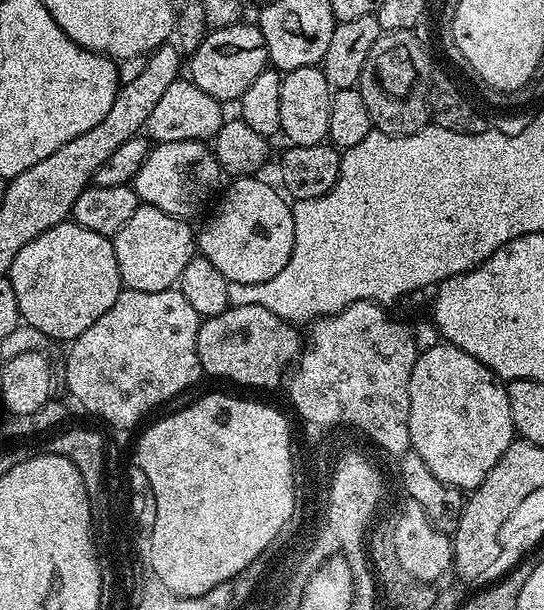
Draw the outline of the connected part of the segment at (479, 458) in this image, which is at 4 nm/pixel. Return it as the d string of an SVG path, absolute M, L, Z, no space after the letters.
M438 341L435 347L430 347L427 351L426 348L419 350L418 359L412 365L412 377L408 381L408 433L410 434L411 448L416 453L420 453L420 457L424 457L424 465L428 465L428 469L432 471L433 476L438 477L440 481L444 481L449 487L457 487L463 493L473 491L474 488L482 484L484 477L488 477L488 473L492 473L496 461L500 461L502 454L510 448L511 443L515 442L516 439L512 409L508 405L506 383L498 376L493 375L480 361L476 361L476 357L472 357L472 353L464 353L464 349L460 349L451 343Z

